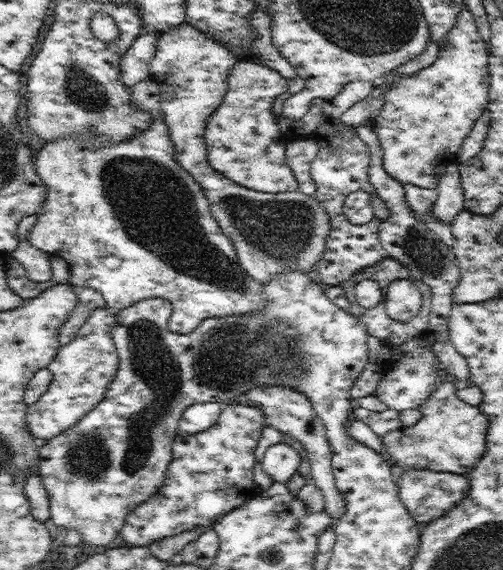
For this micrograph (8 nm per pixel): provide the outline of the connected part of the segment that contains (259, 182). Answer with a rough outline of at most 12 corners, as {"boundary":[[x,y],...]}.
{"boundary":[[236,62],[204,130],[206,160],[264,194],[298,182],[272,114],[276,70]]}

